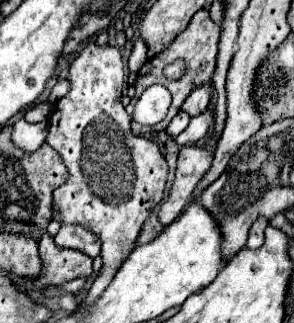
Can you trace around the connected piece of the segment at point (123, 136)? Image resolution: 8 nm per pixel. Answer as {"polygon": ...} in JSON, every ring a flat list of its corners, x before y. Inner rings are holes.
{"polygon":[[90,40,90,44,86,44,84,50,78,54,78,58,72,62,68,80,72,82,72,88,56,104,56,110,50,118,50,130,46,142,60,154,60,158,68,168,68,180,54,192,54,206,58,206,62,224,80,224,102,240,104,266,100,276,94,280,88,296,84,298,82,302,84,306,84,304,92,304,102,294,102,290,110,284,112,276,116,274,118,266,134,250,144,220,150,216,152,208,162,200,166,176,168,176,168,164,162,152,158,150,156,142,134,136,130,132,132,118,126,114,120,102,122,86,124,86,124,70,122,70,122,54,118,48,114,46,102,48,98,44,92,44]]}

